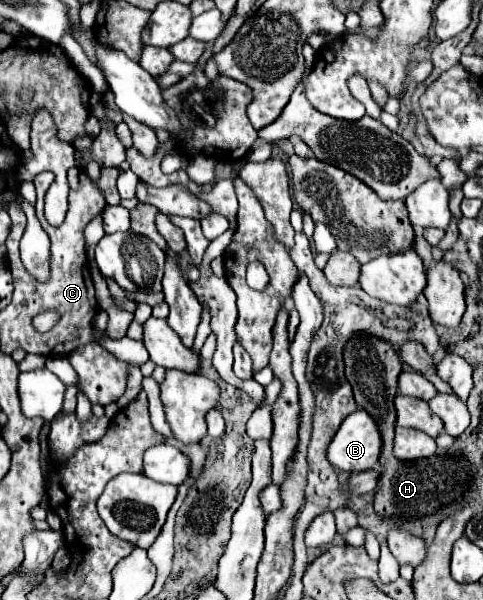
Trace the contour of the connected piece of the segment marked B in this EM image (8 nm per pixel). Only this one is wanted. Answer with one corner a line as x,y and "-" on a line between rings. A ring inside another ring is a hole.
357,409
337,429
327,447
329,463
347,473
369,471
379,459
381,435
375,421
363,409

